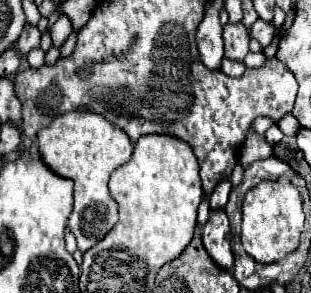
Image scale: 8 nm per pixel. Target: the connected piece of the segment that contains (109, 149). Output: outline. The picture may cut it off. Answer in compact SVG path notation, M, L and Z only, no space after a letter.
M69 111L55 117L45 129L39 131L37 143L43 161L57 175L75 181L75 205L67 227L75 235L79 251L87 251L119 221L119 207L115 207L115 199L111 199L107 183L115 167L129 161L133 143L121 127L115 127L115 123L99 113L85 111Z

